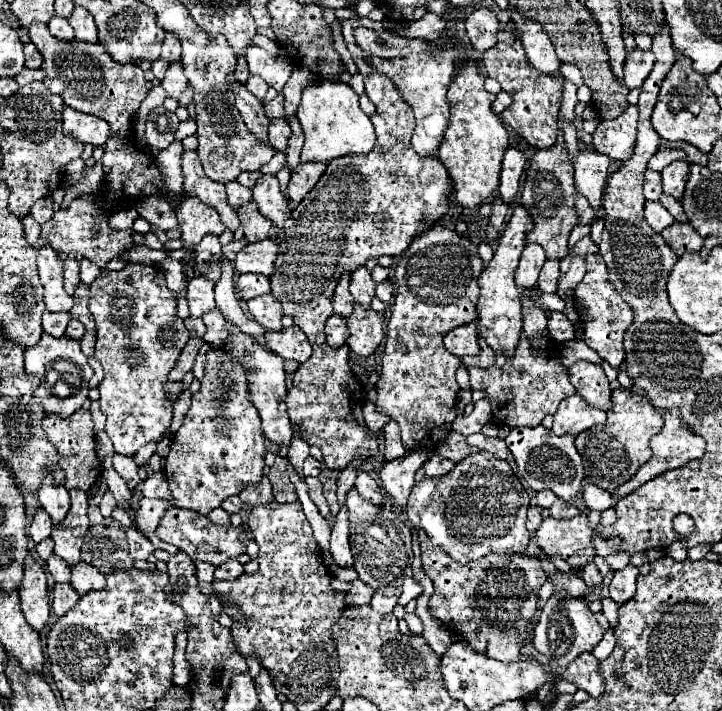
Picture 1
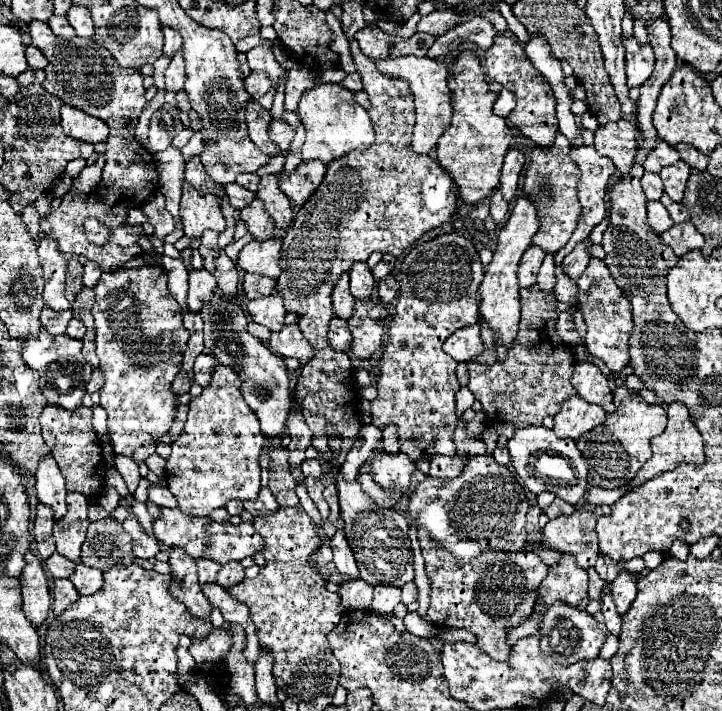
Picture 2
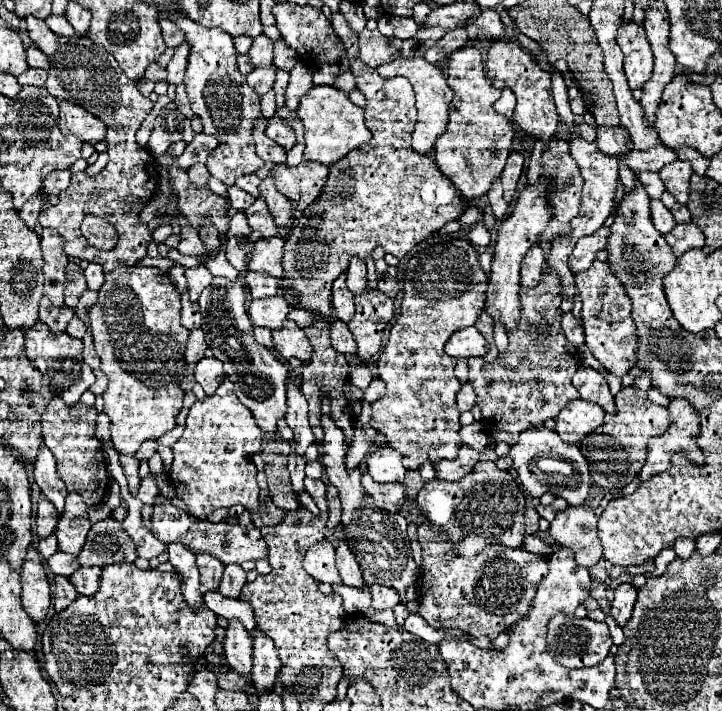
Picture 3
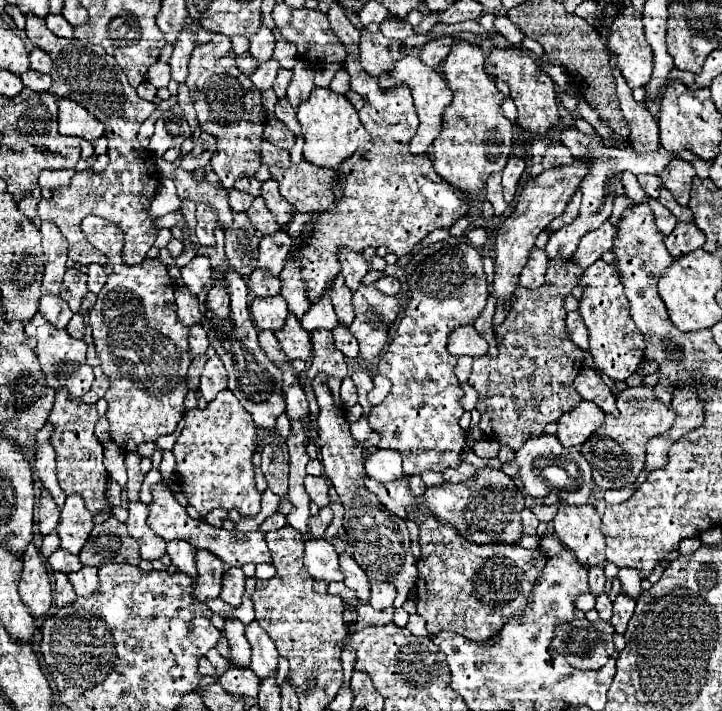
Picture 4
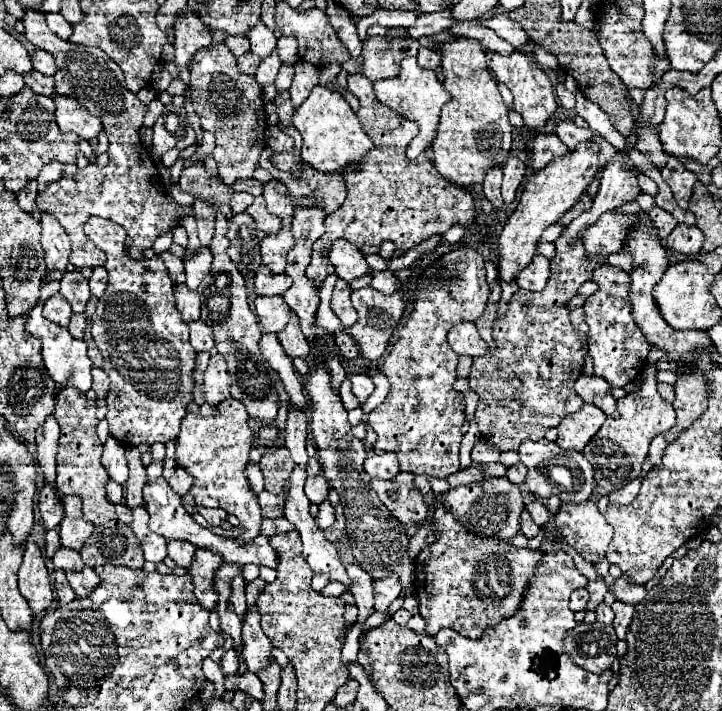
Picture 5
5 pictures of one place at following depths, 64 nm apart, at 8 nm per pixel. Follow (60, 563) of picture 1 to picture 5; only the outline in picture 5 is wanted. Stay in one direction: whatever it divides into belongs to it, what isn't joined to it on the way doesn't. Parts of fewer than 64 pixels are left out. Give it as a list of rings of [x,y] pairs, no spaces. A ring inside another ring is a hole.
[[[58,548],[58,552],[52,558],[52,564],[56,570],[82,570],[84,568],[80,554],[70,548]]]

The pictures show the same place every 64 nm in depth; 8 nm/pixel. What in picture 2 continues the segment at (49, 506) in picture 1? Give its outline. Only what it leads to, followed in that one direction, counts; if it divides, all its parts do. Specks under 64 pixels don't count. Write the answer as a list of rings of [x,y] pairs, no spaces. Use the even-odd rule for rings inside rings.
[[[44,458],[36,470],[36,494],[38,500],[54,510],[54,518],[60,520],[66,514],[66,488],[64,476],[54,458]]]

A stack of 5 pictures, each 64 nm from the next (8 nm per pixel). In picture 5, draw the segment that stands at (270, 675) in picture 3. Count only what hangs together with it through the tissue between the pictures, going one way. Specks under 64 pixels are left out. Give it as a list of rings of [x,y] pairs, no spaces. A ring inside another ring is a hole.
[[[252,608],[244,620],[242,628],[242,640],[244,640],[244,662],[250,672],[260,672],[268,668],[272,662],[272,642],[260,628],[260,614],[256,608]]]

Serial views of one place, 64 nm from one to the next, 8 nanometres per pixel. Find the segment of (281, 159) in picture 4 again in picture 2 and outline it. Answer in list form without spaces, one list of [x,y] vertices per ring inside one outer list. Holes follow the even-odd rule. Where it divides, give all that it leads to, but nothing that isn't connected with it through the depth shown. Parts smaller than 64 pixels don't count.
[[[248,100],[244,106],[244,114],[246,114],[246,124],[248,124],[248,134],[250,140],[268,156],[276,156],[280,154],[280,148],[270,140],[268,136],[268,126],[272,116],[268,114],[268,110],[264,110],[256,100]]]

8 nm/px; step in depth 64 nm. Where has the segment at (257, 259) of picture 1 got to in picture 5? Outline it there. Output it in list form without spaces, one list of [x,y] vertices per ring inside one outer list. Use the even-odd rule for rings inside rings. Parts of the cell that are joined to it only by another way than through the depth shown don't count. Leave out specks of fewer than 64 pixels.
[[[284,226],[280,232],[266,236],[260,242],[260,252],[262,252],[262,264],[268,266],[274,274],[282,274],[286,266],[286,254],[294,246],[294,238],[290,234],[290,228]]]

